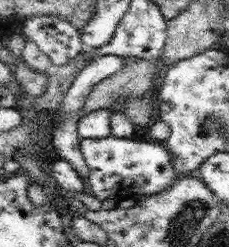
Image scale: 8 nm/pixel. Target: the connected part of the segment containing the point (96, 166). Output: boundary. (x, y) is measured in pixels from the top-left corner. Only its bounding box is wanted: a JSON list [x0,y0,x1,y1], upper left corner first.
[80,134,174,204]

